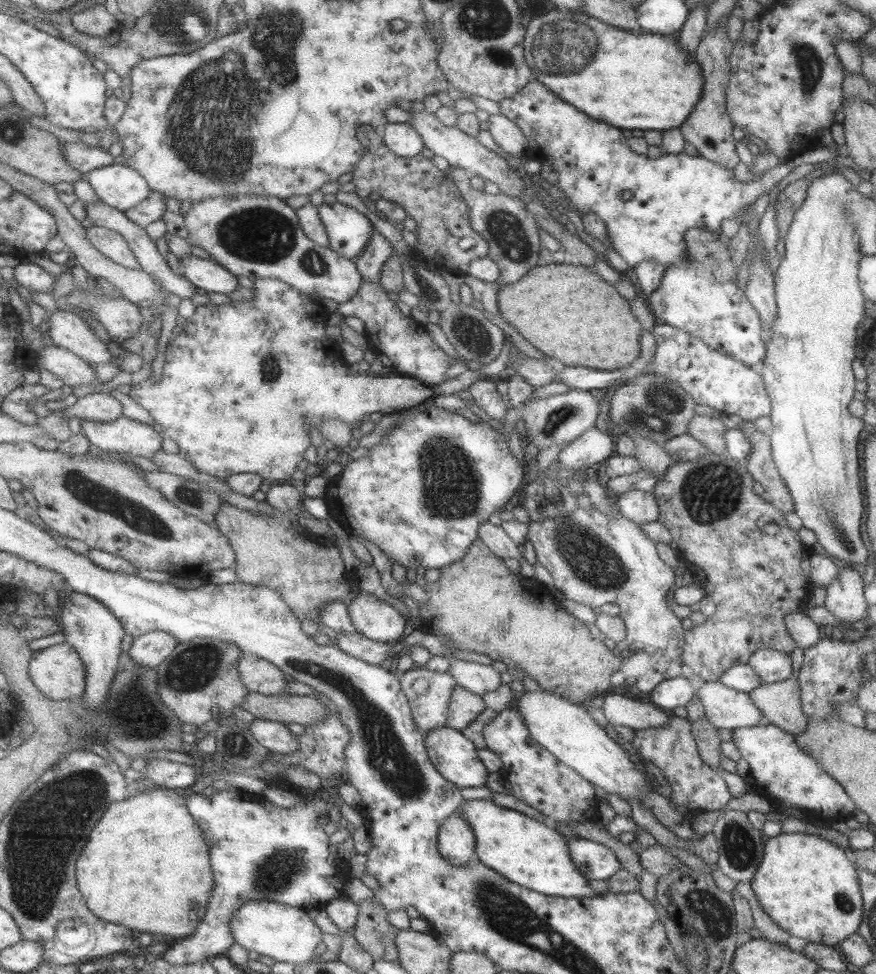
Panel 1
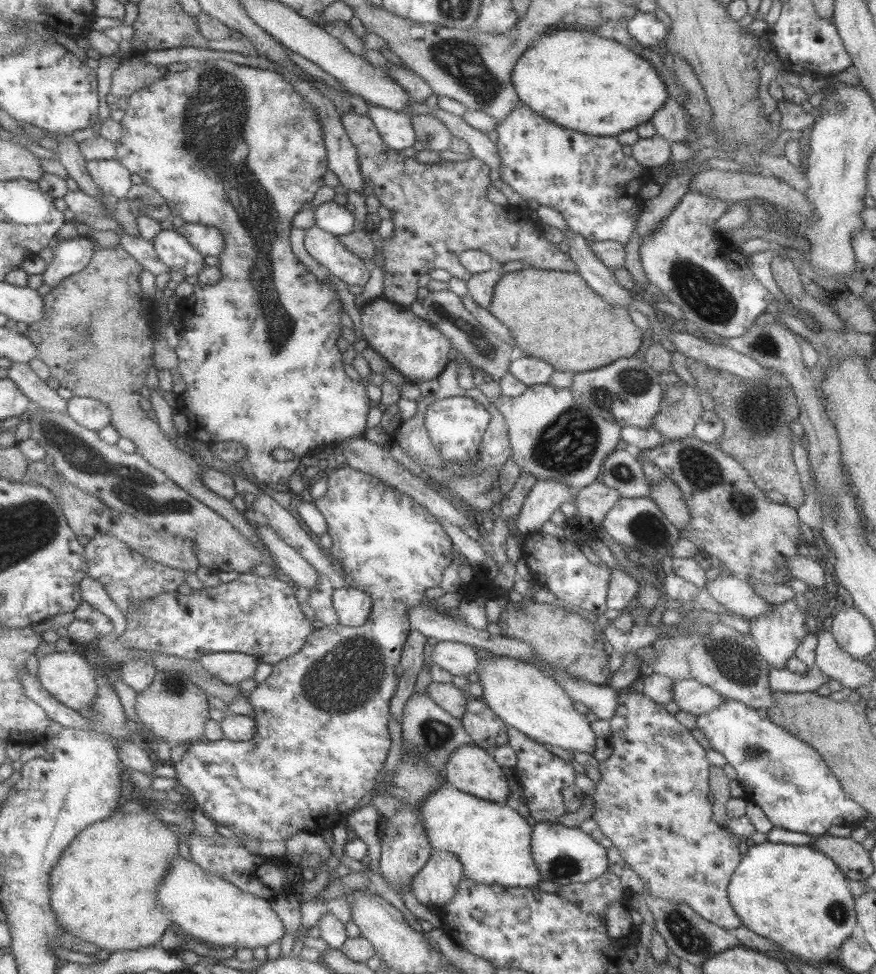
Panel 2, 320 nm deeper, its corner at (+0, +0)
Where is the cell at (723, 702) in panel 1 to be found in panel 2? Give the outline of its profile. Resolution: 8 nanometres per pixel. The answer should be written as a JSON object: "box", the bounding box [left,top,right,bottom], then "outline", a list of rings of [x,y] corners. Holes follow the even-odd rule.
{"box":[671,679,725,717],"outline":[[[681,679],[673,681],[671,687],[672,702],[679,711],[689,713],[695,717],[711,712],[717,708],[725,698],[713,689],[698,683],[695,679]]]}

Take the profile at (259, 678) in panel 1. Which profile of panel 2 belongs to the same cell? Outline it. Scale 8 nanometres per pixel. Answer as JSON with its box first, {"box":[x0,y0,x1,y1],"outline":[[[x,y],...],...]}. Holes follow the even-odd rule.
{"box":[199,652,260,685],"outline":[[[242,652],[209,653],[199,661],[211,674],[231,685],[253,678],[260,663],[256,656]]]}

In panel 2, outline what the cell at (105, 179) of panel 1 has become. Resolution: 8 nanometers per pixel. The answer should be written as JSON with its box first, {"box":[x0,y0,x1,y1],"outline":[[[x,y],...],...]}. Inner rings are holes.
{"box":[88,160,133,198],"outline":[[[89,160],[88,170],[105,195],[127,198],[133,186],[132,173],[119,160]]]}

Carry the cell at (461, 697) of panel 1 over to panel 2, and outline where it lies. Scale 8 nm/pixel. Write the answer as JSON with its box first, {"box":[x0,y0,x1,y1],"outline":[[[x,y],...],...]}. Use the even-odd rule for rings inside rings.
{"box":[426,681,468,719],"outline":[[[431,681],[426,686],[426,693],[453,718],[461,719],[468,707],[465,690],[454,687],[451,682],[436,683]]]}

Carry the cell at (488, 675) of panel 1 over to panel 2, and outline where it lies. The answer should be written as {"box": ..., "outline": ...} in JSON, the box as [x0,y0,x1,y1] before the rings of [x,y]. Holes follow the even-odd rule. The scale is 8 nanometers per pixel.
{"box":[431,642,478,677],"outline":[[[437,642],[432,648],[431,660],[433,664],[446,670],[453,677],[466,676],[466,674],[474,672],[478,663],[475,650],[459,642]]]}

